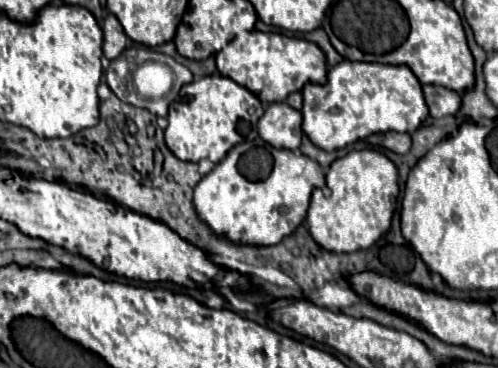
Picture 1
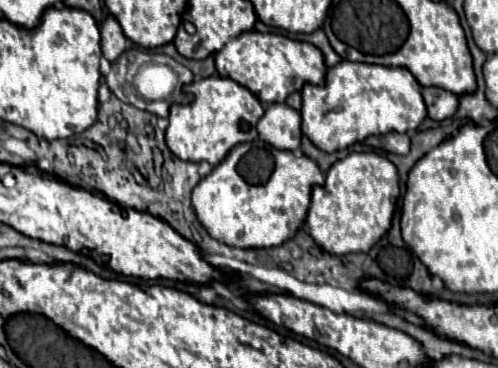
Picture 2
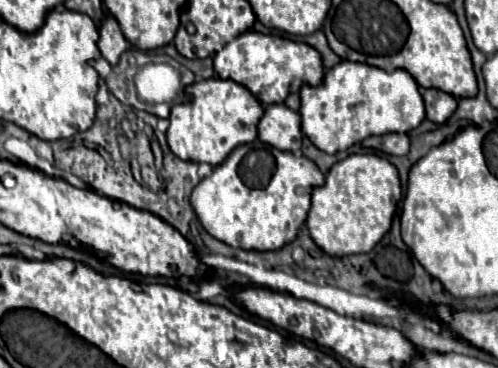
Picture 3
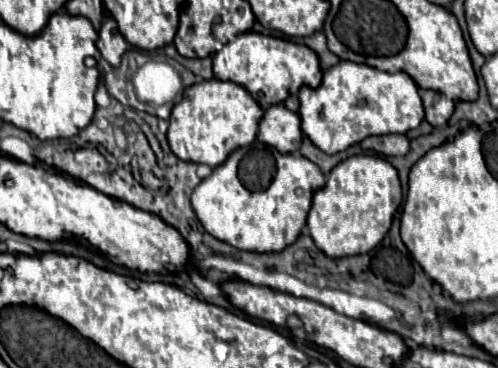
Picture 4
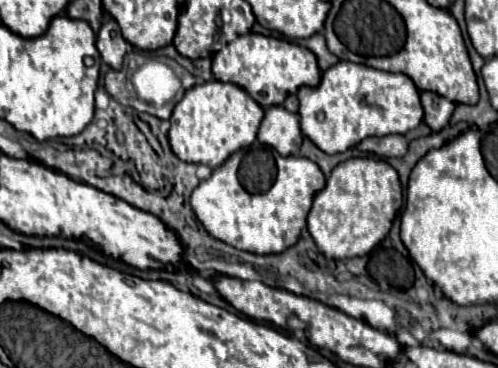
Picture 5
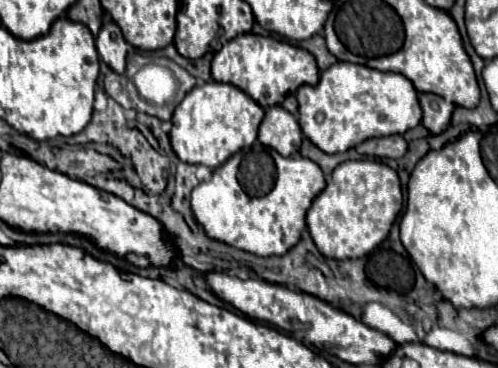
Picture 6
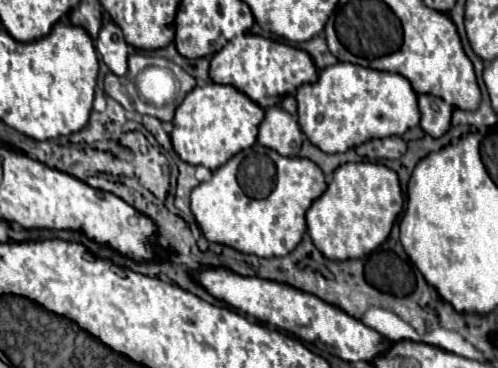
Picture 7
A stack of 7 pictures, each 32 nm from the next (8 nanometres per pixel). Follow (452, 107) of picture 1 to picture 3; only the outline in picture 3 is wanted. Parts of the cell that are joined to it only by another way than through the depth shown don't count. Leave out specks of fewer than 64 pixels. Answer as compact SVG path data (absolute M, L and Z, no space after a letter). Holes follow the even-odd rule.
M420 88L420 94L424 98L424 106L426 106L426 118L434 124L443 125L446 120L450 119L450 116L454 114L456 110L456 98L448 96L446 92L442 90L434 90L434 88Z

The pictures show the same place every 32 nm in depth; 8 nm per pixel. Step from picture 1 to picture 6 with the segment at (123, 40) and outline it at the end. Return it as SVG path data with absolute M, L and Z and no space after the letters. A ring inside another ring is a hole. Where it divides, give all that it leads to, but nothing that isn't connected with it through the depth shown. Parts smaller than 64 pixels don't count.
M108 22L102 26L98 38L96 38L96 50L102 56L102 60L116 72L124 74L126 70L126 56L128 56L128 42L124 40L120 28L116 22Z

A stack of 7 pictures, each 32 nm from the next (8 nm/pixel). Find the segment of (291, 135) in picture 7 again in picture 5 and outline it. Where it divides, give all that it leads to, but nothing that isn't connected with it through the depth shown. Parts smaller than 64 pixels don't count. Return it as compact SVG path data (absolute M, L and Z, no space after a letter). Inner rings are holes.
M284 106L268 108L258 130L258 140L278 150L282 156L296 156L302 146L298 116L288 112Z

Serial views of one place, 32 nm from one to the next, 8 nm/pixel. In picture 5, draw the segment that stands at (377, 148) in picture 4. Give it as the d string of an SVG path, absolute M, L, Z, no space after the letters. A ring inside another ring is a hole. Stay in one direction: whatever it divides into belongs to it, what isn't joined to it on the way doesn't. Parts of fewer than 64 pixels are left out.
M392 134L392 136L384 136L384 138L368 138L368 140L360 142L358 148L362 152L370 152L370 154L376 154L382 158L398 158L408 152L408 142L400 134Z

